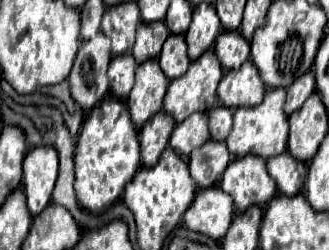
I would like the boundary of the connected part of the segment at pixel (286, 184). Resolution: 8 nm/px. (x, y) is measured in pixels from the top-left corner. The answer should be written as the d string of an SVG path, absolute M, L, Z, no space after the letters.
M289 152L271 156L265 162L267 162L267 172L275 178L279 192L285 192L287 196L295 196L303 190L305 176L307 176L305 162L295 160Z

